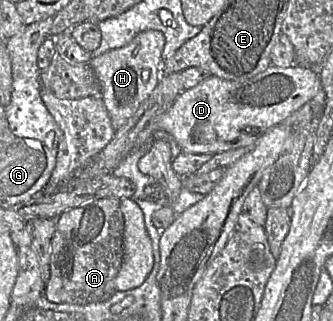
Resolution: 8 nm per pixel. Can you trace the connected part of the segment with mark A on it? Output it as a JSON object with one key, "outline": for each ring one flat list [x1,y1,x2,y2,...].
{"outline":[[102,198,98,199,76,208,69,209,63,212,55,220,56,230,54,236,51,240,50,248,50,261,49,261,49,276,45,283,43,296,54,303,69,303,69,304,89,304,94,302,105,301,115,294,115,279,121,267,123,256,124,256,124,217,120,209,120,199,119,198]]}

